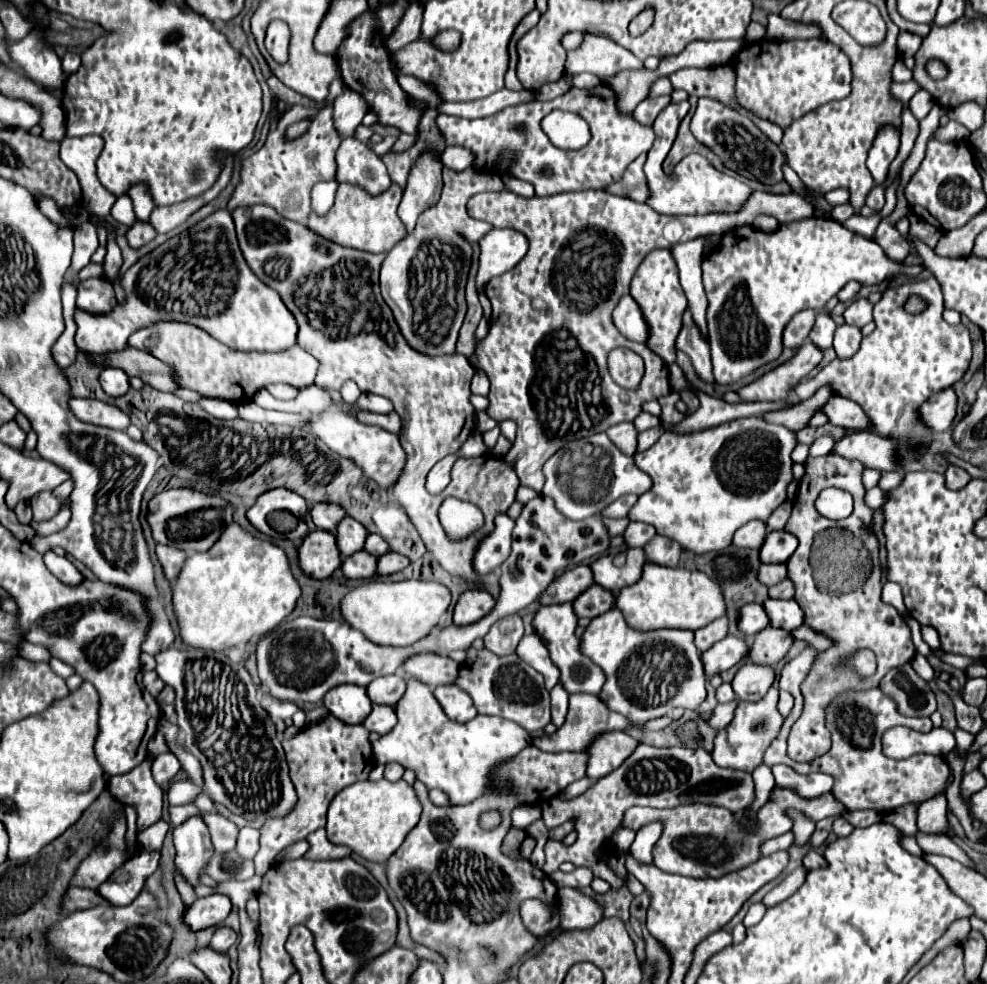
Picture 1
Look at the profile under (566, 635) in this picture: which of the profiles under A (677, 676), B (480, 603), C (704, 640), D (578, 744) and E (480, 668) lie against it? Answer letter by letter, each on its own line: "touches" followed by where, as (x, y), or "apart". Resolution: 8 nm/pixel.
A: touches (594, 663)
B: apart
C: apart
D: touches (584, 692)
E: apart

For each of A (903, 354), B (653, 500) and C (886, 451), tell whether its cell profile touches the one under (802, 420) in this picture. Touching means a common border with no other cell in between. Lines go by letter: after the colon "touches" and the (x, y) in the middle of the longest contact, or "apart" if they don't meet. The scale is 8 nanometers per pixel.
A: touches (819, 389)
B: touches (778, 424)
C: apart

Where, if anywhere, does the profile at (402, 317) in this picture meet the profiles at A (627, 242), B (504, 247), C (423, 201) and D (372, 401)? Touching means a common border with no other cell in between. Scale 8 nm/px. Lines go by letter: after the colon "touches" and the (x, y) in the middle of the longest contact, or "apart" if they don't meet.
A: touches (478, 218)
B: touches (485, 235)
C: touches (434, 204)
D: apart

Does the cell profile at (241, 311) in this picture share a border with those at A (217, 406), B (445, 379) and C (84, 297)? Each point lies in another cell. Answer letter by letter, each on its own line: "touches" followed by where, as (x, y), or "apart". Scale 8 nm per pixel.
A: apart
B: touches (262, 280)
C: touches (96, 314)

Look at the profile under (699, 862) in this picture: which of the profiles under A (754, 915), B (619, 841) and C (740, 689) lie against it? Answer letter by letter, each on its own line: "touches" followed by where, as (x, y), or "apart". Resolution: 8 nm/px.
A: apart
B: touches (629, 829)
C: apart

